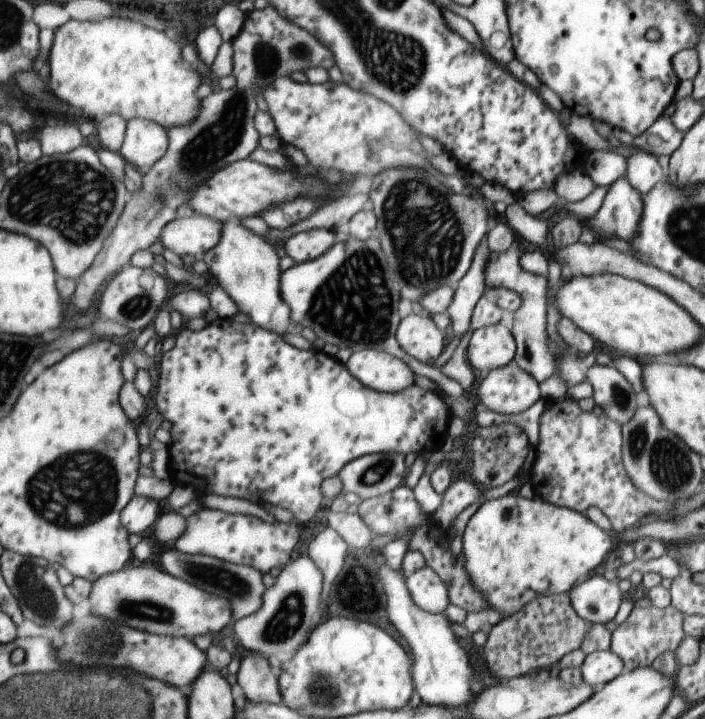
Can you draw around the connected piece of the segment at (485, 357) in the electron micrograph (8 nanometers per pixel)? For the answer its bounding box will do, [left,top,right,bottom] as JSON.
[466,323,518,371]

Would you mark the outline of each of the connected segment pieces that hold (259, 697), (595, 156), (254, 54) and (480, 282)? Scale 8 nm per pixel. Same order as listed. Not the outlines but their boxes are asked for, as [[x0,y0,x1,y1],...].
[[238,653,283,703],[585,150,627,187],[72,5,335,312],[447,238,491,338]]

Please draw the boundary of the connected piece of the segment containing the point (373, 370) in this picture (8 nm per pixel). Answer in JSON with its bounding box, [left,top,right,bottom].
[346,349,414,393]

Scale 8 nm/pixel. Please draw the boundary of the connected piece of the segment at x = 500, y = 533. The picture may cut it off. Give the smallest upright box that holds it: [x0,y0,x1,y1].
[463,491,612,619]

